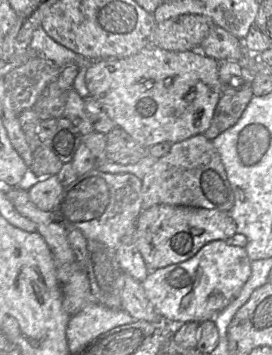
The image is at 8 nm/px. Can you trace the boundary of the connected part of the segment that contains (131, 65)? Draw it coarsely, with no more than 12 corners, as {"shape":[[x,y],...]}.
{"shape":[[149,46],[94,60],[89,97],[150,147],[205,133],[220,62]]}

